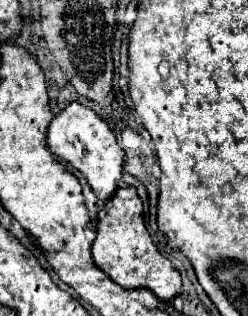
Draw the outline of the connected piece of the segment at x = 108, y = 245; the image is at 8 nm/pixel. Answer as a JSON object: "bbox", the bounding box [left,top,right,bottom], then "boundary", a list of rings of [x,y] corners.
{"bbox":[93,186,181,300],"boundary":[[[133,186],[117,188],[111,200],[97,214],[97,238],[93,242],[93,260],[95,264],[113,278],[119,286],[125,288],[149,288],[161,300],[173,300],[181,292],[179,270],[155,248],[145,222],[143,222],[143,204]]]}

